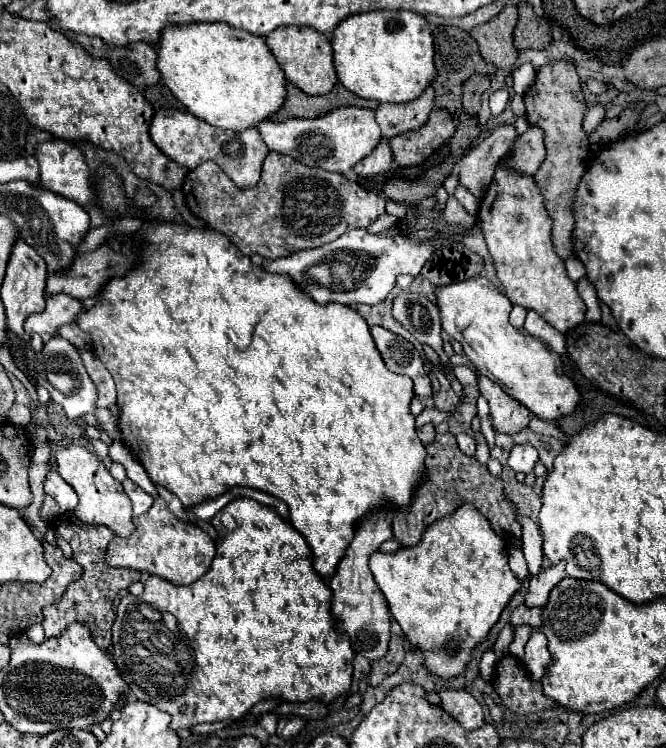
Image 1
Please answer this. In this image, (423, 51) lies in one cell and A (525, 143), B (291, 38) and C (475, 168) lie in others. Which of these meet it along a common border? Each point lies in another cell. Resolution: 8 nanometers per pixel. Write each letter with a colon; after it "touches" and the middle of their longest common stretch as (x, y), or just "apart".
A: apart
B: touches (333, 59)
C: apart

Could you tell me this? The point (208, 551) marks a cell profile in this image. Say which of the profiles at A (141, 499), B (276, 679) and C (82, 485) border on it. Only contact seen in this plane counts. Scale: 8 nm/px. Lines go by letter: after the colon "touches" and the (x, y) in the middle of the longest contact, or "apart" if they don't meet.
A: touches (146, 510)
B: touches (194, 580)
C: touches (131, 533)

